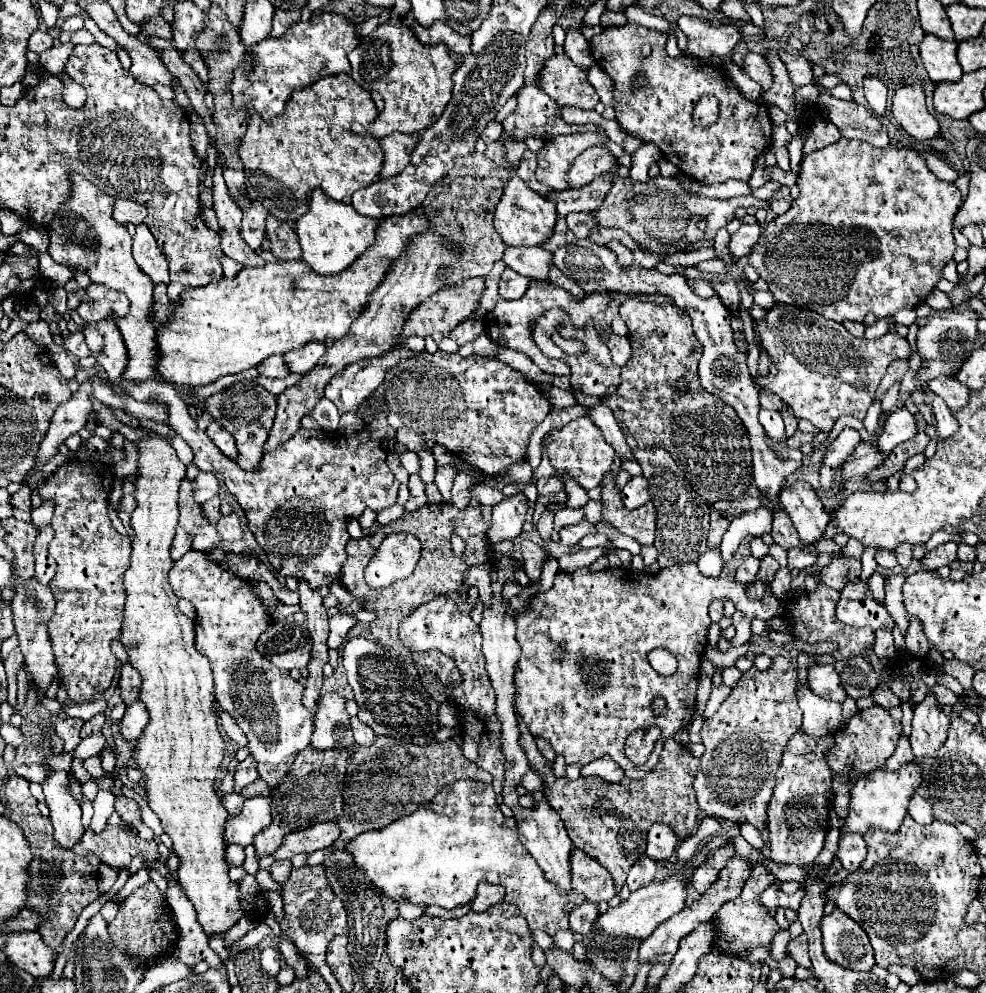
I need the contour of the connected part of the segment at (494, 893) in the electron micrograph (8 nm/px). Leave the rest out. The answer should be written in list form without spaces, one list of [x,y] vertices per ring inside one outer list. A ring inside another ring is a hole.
[[[480,882],[476,898],[472,900],[472,910],[482,912],[482,910],[486,910],[492,904],[498,904],[502,900],[504,900],[504,888],[496,886],[496,884],[490,884],[490,882]]]

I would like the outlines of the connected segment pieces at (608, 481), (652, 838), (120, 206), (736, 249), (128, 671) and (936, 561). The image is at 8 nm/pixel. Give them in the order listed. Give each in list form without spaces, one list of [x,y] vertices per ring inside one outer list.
[[[608,474],[602,480],[602,520],[610,522],[622,534],[632,536],[640,544],[654,544],[656,532],[656,508],[652,502],[640,506],[638,510],[626,510],[622,498],[614,486],[614,476]]]
[[[654,824],[648,832],[646,856],[656,862],[668,860],[674,854],[676,844],[678,844],[678,838],[676,834],[672,834],[670,828],[664,828],[664,824]]]
[[[120,198],[116,200],[114,204],[114,220],[118,220],[120,224],[142,224],[144,218],[148,216],[148,208],[146,204],[142,202],[136,202],[136,200],[126,200],[126,198]]]
[[[742,224],[738,232],[734,232],[730,236],[730,244],[728,244],[728,252],[730,252],[730,258],[732,262],[738,262],[740,258],[744,258],[752,246],[758,242],[758,236],[760,236],[760,226],[754,224]]]
[[[122,664],[122,670],[120,670],[120,698],[126,706],[130,706],[132,702],[138,700],[140,696],[140,674],[130,666],[130,664]]]
[[[946,542],[946,544],[938,546],[936,550],[928,552],[922,558],[922,564],[924,564],[926,570],[938,570],[942,566],[950,566],[956,560],[956,554],[958,554],[958,544],[956,542]]]

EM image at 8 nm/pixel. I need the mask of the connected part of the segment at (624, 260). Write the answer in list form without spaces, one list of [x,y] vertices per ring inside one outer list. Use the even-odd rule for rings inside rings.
[[[608,242],[606,246],[618,256],[618,264],[620,264],[622,268],[628,268],[628,266],[632,264],[632,252],[630,252],[628,248],[624,248],[620,242]]]

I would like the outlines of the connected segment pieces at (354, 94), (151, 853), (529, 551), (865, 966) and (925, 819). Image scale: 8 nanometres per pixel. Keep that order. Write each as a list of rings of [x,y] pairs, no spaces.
[[[348,74],[324,76],[304,88],[296,90],[296,98],[288,102],[284,116],[272,120],[272,124],[264,122],[264,118],[256,112],[248,118],[246,134],[238,142],[238,156],[244,164],[246,172],[246,190],[248,196],[260,202],[264,208],[270,210],[280,220],[294,222],[308,210],[308,198],[314,188],[324,188],[324,192],[338,202],[350,202],[352,194],[360,188],[370,186],[376,182],[380,168],[382,168],[382,152],[378,140],[372,136],[356,136],[350,130],[352,122],[372,122],[378,116],[376,104],[364,88],[360,88]]]
[[[106,826],[100,834],[96,834],[92,828],[86,828],[78,844],[72,846],[72,852],[94,852],[102,862],[114,866],[114,868],[128,868],[132,858],[142,854],[148,862],[158,858],[156,842],[142,840],[138,834],[134,834],[128,826]]]
[[[522,540],[520,542],[520,554],[524,560],[524,572],[528,574],[528,578],[532,582],[536,582],[540,578],[542,566],[546,562],[546,552],[542,550],[542,546],[530,542],[530,540]]]
[[[834,908],[832,914],[822,918],[822,940],[826,956],[852,970],[872,970],[874,952],[868,942],[866,932],[848,914]]]
[[[914,794],[910,798],[910,804],[908,804],[908,814],[918,822],[918,824],[932,824],[934,822],[934,816],[932,816],[932,806],[926,798]]]

